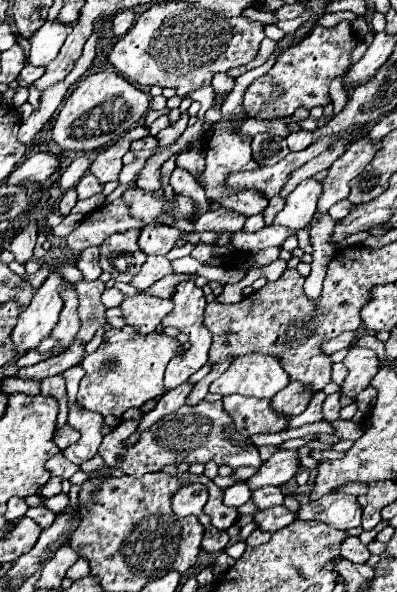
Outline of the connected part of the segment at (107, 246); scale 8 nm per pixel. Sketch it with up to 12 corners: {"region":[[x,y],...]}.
{"region":[[139,228],[101,244],[101,268],[129,282],[147,260]]}

